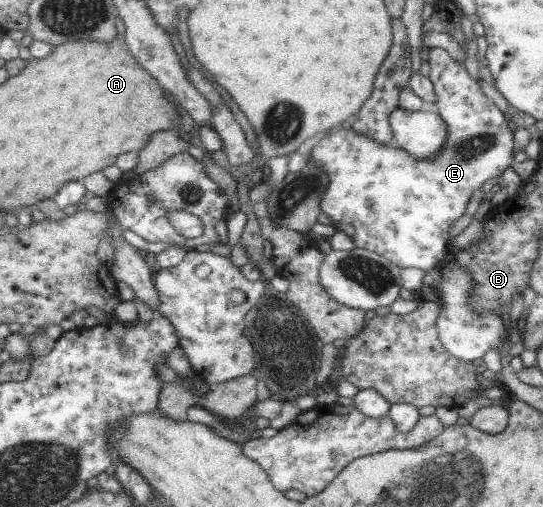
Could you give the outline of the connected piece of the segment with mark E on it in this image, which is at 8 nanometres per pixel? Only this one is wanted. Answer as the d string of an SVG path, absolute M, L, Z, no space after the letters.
M433 47L430 49L428 62L429 67L431 67L428 78L432 81L434 92L437 96L434 110L437 111L444 123L447 124L448 129L447 141L444 148L438 153L438 156L429 160L414 158L412 155L397 148L395 145L391 147L387 147L387 145L379 145L379 143L371 141L371 139L365 137L365 135L357 135L355 131L343 128L336 128L329 131L325 139L321 139L309 154L310 163L322 167L324 172L328 175L328 190L320 199L320 211L323 211L325 215L328 215L329 219L333 222L332 225L335 227L336 231L341 231L351 237L357 248L375 252L397 265L400 269L415 267L426 272L433 269L436 264L439 264L450 253L448 248L448 241L450 240L448 229L451 227L453 221L457 221L459 217L465 215L465 211L467 211L467 203L469 203L469 198L473 195L473 192L481 188L485 182L501 176L511 165L513 157L517 152L514 126L511 122L505 119L504 114L498 107L485 96L484 92L481 90L481 86L479 86L476 80L474 80L467 72L465 66L455 61L453 57L449 56L449 52L441 47Z

